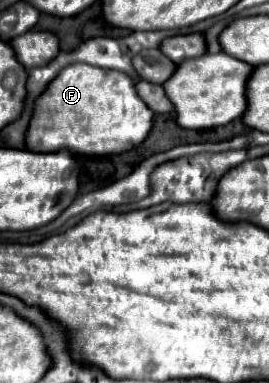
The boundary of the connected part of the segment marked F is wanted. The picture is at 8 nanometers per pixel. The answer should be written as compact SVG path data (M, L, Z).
M69 65L37 99L27 131L27 147L35 153L71 149L83 155L123 153L143 143L153 127L153 111L137 95L135 81L125 73Z

